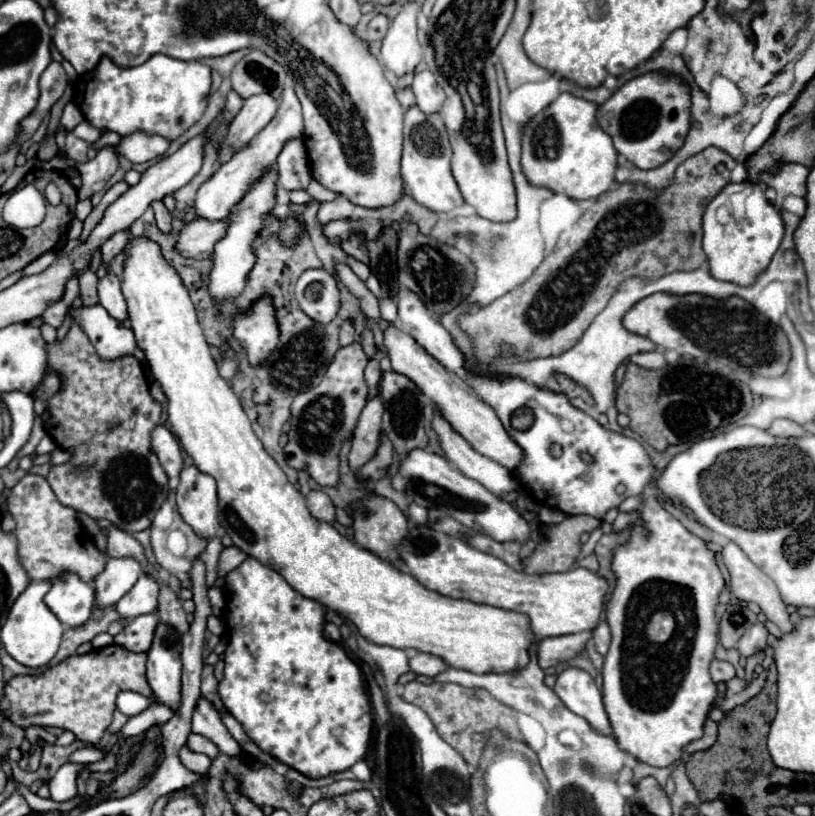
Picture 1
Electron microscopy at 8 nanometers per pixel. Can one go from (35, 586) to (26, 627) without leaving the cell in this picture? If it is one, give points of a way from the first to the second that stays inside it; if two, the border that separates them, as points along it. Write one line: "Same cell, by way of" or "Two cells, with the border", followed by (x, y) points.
Same cell, by way of (31, 607)

